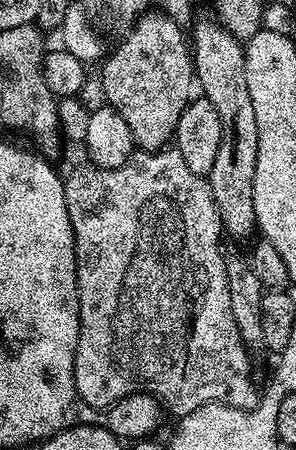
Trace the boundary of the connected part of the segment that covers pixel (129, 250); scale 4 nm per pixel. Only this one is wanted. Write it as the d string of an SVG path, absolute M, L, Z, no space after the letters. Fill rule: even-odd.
M166 146L159 152L147 152L144 150L134 151L133 157L123 166L118 168L99 168L92 162L85 162L82 168L74 170L70 176L64 177L65 181L65 201L67 202L67 214L71 218L71 226L73 227L73 241L77 247L77 293L79 294L79 334L77 335L77 345L75 346L75 358L73 359L73 377L75 378L75 390L79 394L79 398L83 398L83 402L87 402L92 408L100 408L102 410L120 405L122 402L128 401L129 397L136 396L138 392L148 392L150 396L157 397L162 405L165 404L174 412L174 417L180 418L186 416L191 410L195 410L204 404L226 404L227 406L235 406L236 408L255 408L259 403L257 397L257 384L253 381L253 364L249 361L251 356L250 349L246 348L243 338L239 334L239 326L235 322L234 315L231 314L231 294L227 294L227 270L225 269L226 253L221 252L221 240L223 241L223 229L221 219L217 213L215 206L215 198L209 189L209 181L206 177L199 174L191 174L191 170L187 170L187 162L183 162L183 154L179 154L176 147Z

